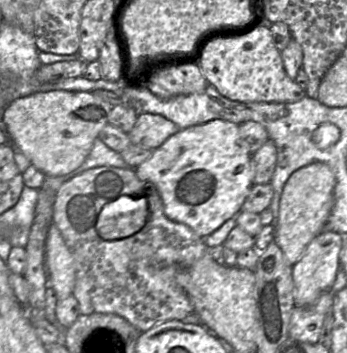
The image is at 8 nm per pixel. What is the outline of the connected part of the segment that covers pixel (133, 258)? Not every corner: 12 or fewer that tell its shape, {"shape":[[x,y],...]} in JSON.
{"shape":[[135,168],[65,181],[52,222],[79,314],[142,333],[194,311],[211,249]]}

